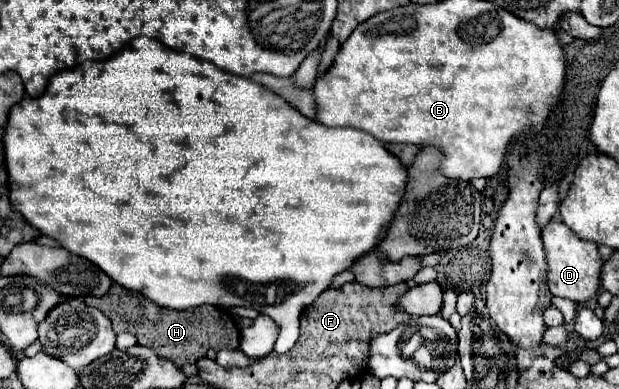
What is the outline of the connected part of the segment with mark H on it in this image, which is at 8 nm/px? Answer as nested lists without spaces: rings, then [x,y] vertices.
[[[113,283],[111,291],[107,291],[103,297],[87,297],[85,303],[103,311],[111,319],[115,333],[125,333],[125,331],[133,333],[139,345],[155,349],[165,359],[177,363],[177,367],[195,363],[209,349],[221,351],[225,347],[229,349],[239,347],[239,329],[233,317],[227,311],[213,305],[201,305],[201,307],[185,309],[185,311],[161,309],[159,305],[145,299],[141,293],[133,293],[117,283]]]

